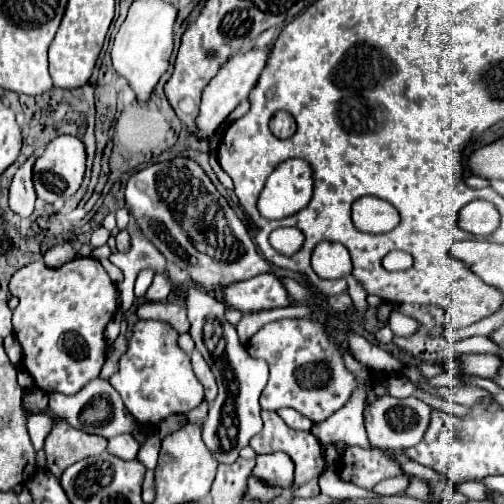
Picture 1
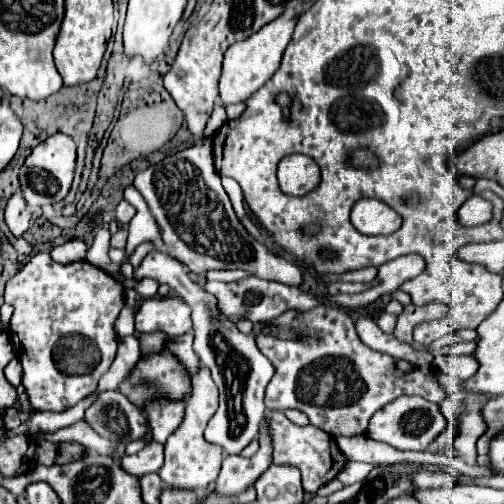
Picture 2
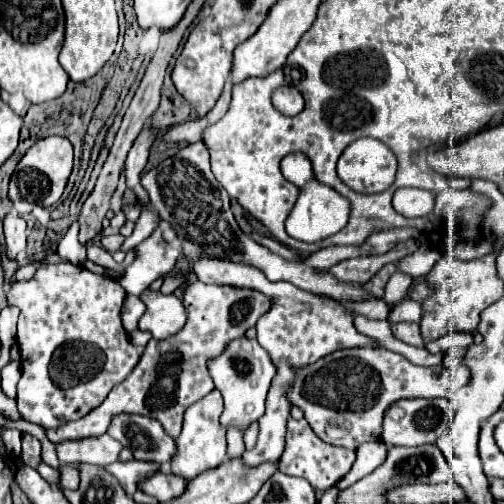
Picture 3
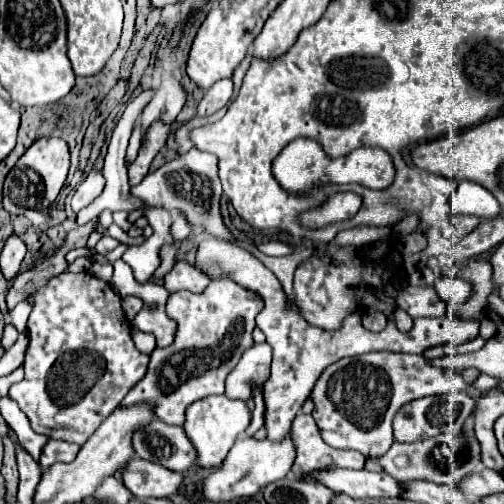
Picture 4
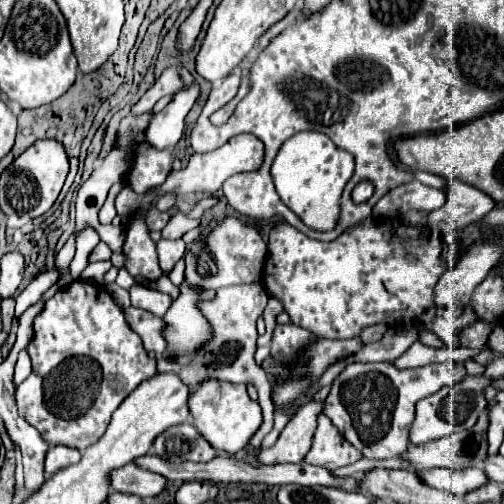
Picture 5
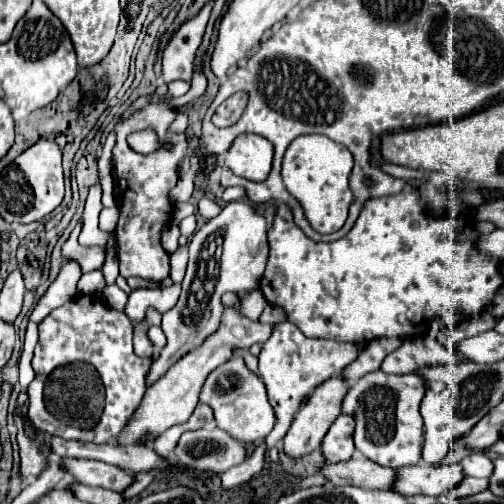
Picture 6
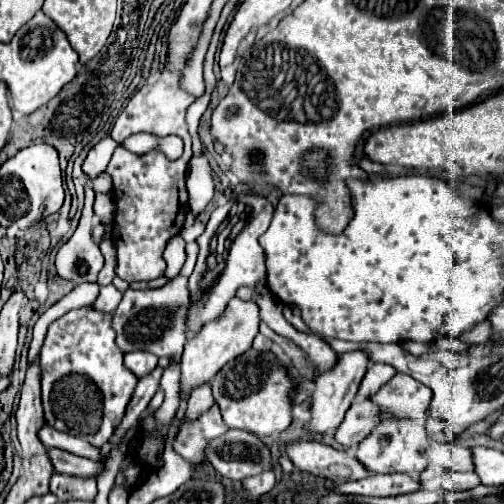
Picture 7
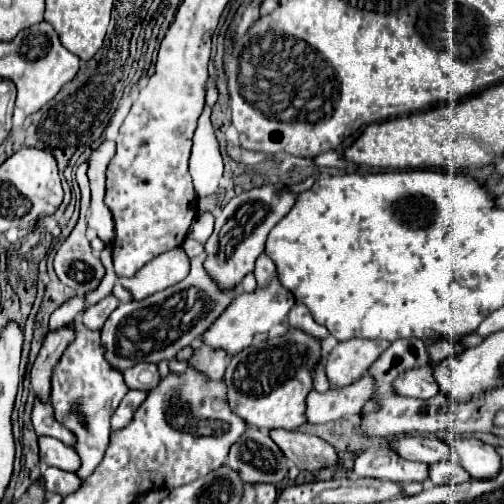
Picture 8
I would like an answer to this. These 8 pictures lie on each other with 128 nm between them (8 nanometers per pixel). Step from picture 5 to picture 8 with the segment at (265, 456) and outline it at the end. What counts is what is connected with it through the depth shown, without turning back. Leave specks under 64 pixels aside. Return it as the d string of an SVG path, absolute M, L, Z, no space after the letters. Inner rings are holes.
M346 340L338 342L328 356L326 374L334 386L348 386L358 380L372 362L390 346L382 340Z

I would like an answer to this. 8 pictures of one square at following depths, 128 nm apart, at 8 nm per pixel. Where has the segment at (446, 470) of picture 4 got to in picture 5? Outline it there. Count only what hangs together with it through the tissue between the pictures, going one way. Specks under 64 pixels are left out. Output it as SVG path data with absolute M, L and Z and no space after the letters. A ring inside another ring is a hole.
M489 386L484 391L485 398L489 403L489 407L480 414L480 420L468 428L468 432L456 432L456 434L448 434L440 440L434 440L434 442L428 442L424 446L408 446L408 452L402 456L404 460L410 460L414 462L414 468L416 470L426 470L426 468L452 468L452 470L462 470L462 468L470 468L470 466L480 466L484 462L484 456L488 454L486 446L488 446L488 425L489 425L489 409L492 408L492 404L496 404L496 394L498 389L493 386Z

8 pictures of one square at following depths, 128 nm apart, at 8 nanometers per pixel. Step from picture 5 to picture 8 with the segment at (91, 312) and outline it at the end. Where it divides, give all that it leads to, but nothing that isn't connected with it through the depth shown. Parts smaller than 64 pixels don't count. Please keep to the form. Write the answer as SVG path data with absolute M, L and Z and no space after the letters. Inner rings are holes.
M74 320L72 324L76 328L76 340L66 348L62 360L54 368L52 406L56 412L56 420L72 430L72 434L76 436L74 450L78 452L82 462L76 470L76 476L80 480L86 480L106 452L110 436L110 416L118 408L128 388L122 374L106 362L104 348L100 344L100 332L88 330L80 320Z

